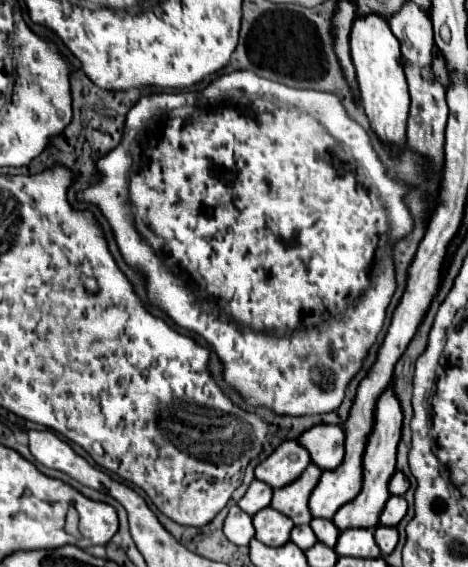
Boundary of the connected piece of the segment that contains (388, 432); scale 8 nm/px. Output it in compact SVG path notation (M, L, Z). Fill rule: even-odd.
M386 389L382 393L382 399L378 399L378 407L376 407L376 423L374 423L374 431L366 443L366 453L364 453L364 485L362 491L358 493L356 499L352 499L350 503L346 503L336 515L334 515L334 523L340 531L344 529L352 529L352 527L360 527L360 529L372 529L378 525L378 515L382 513L384 503L390 497L388 491L388 481L396 471L396 447L398 447L398 439L400 439L400 429L402 429L402 409L400 403L394 395L392 389Z

